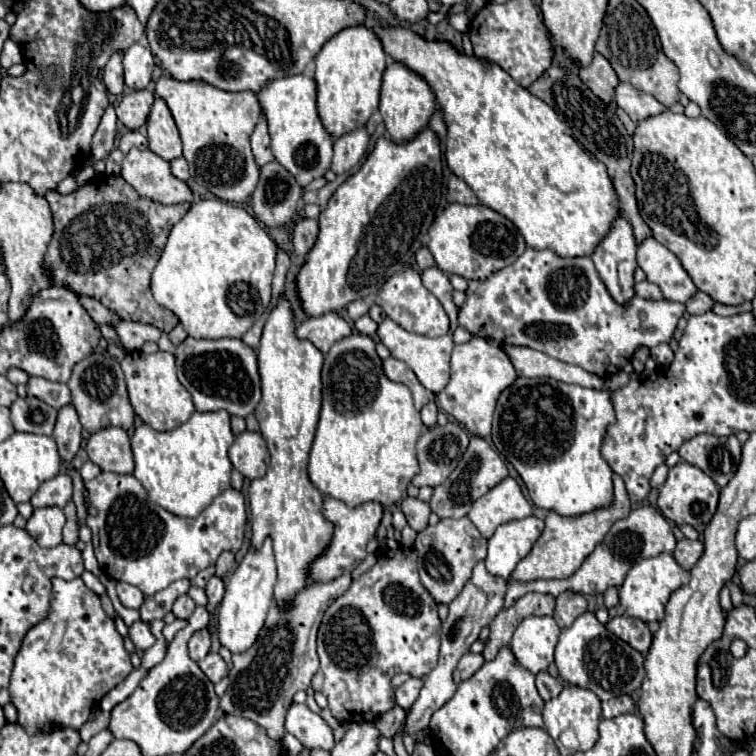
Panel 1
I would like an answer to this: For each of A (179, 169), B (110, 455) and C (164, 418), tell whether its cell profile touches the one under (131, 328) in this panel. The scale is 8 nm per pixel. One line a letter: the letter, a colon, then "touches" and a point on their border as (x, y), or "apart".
A: apart
B: apart
C: touches (131, 351)

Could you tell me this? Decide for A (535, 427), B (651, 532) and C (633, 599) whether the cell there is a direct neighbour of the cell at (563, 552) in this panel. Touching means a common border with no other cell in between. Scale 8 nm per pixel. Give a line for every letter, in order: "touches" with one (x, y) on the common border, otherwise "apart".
A: touches (588, 511)
B: touches (581, 563)
C: apart

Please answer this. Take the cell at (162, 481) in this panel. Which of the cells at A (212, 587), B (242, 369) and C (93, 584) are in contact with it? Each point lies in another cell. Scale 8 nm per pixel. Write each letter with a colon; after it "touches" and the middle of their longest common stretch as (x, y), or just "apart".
A: apart
B: touches (214, 410)
C: apart

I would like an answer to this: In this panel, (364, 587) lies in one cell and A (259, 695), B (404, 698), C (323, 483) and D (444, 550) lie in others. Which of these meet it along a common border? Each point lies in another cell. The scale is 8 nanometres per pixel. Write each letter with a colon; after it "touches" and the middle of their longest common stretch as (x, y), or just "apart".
A: touches (317, 632)
B: touches (393, 697)
C: apart
D: touches (420, 580)

